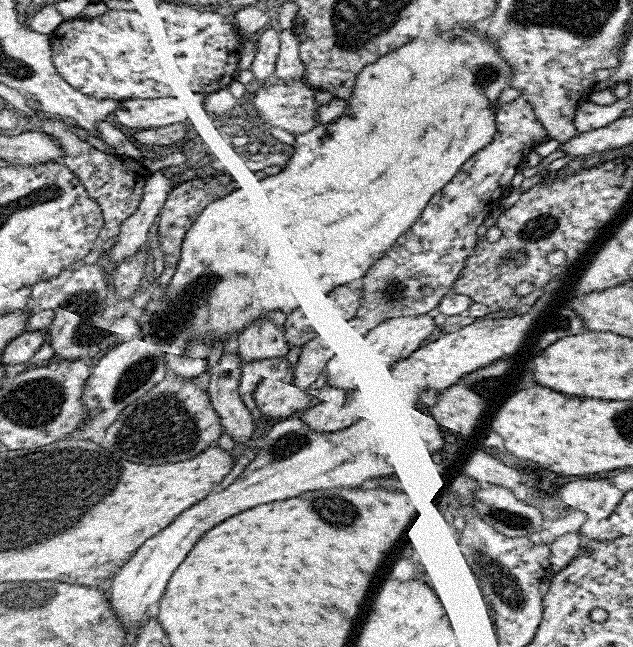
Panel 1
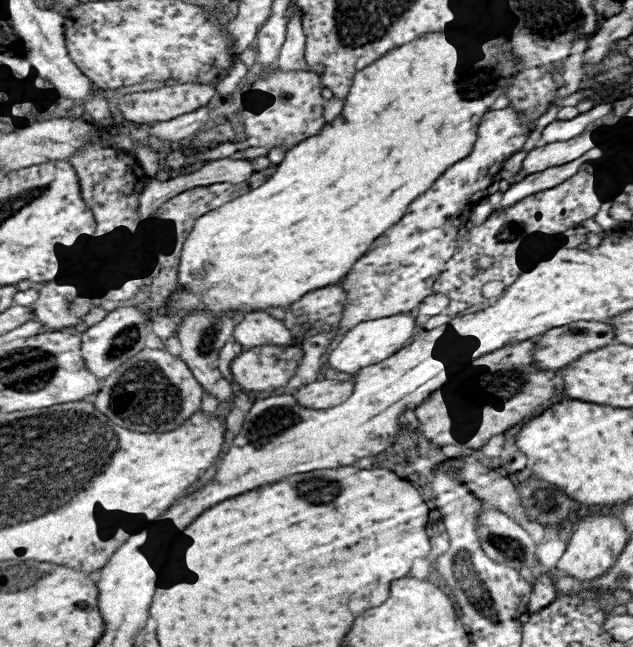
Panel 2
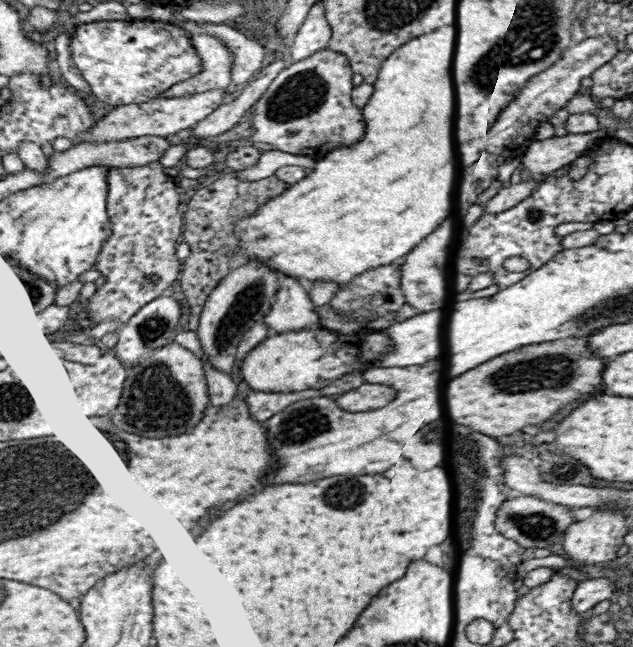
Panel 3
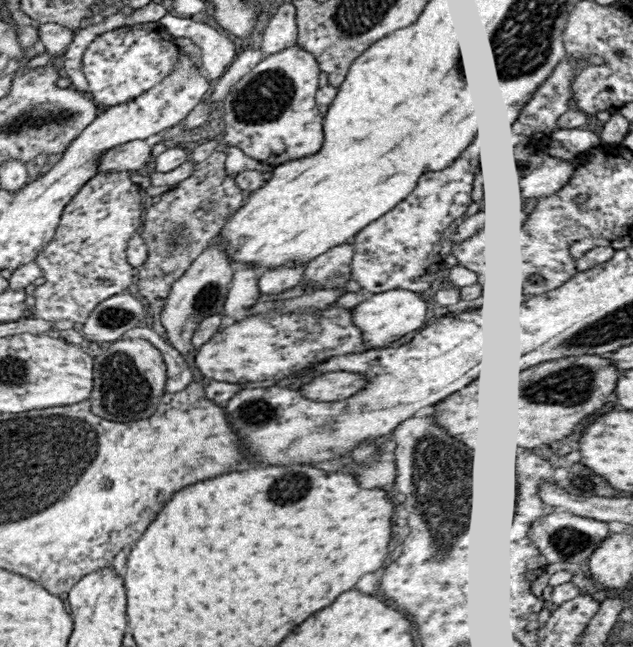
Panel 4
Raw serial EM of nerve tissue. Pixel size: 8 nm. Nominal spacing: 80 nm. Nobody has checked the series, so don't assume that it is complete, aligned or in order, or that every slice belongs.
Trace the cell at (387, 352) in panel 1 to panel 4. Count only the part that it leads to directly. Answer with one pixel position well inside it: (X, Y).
(385, 316)

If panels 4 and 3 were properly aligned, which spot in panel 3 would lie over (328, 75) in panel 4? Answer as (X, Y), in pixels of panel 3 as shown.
(364, 68)

